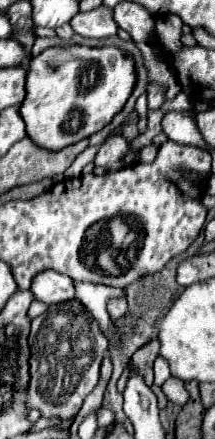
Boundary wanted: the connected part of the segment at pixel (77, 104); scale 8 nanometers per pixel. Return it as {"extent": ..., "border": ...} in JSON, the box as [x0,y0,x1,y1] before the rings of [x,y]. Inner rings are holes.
{"extent":[21,45,135,151],"border":[[[67,45],[67,47],[51,47],[41,55],[31,57],[27,65],[27,93],[21,101],[21,117],[27,125],[27,135],[41,149],[59,151],[75,141],[87,139],[99,129],[103,129],[125,105],[135,83],[135,67],[133,59],[123,55],[117,47],[83,47],[83,45]]]}

